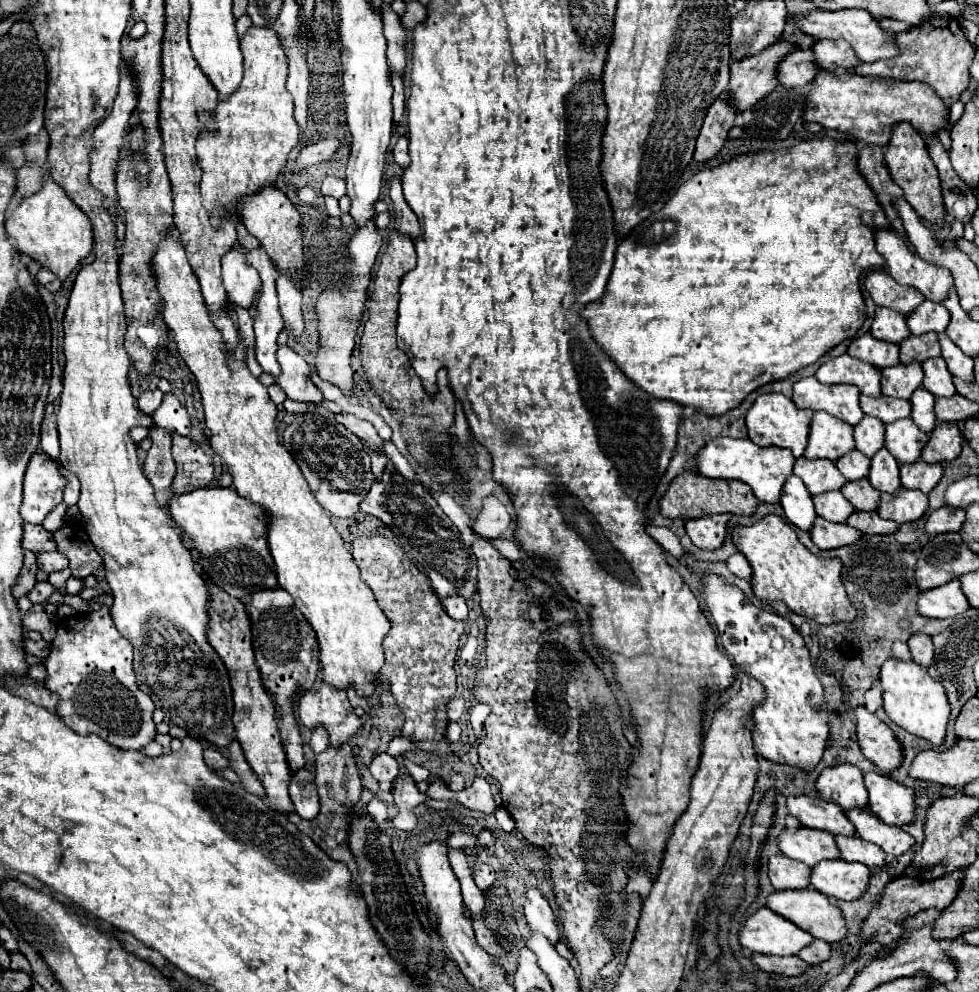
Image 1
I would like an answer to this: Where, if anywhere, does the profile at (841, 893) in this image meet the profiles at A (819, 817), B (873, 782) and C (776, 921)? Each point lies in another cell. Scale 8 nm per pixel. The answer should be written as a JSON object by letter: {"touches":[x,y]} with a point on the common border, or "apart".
{"A":"apart","B":"apart","C":"apart"}

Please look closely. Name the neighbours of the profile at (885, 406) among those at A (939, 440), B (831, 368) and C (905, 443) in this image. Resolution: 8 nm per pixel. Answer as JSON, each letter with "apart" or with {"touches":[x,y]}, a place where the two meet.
{"A":"apart","B":{"touches":[870,395]},"C":{"touches":[897,419]}}

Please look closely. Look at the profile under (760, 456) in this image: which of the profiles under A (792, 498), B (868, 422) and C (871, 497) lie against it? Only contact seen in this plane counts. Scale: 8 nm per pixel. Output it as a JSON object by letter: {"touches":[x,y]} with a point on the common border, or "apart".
{"A":{"touches":[783,485]},"B":"apart","C":"apart"}

